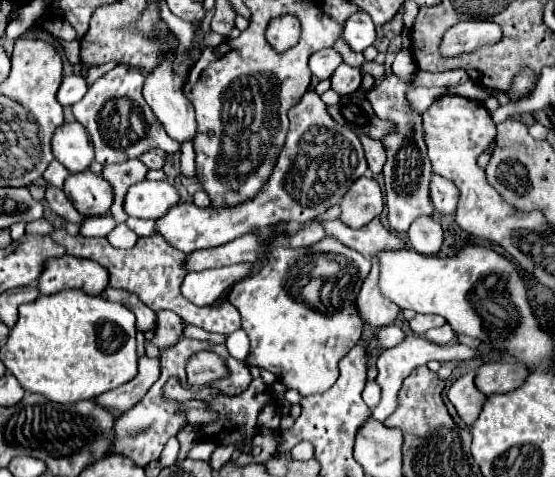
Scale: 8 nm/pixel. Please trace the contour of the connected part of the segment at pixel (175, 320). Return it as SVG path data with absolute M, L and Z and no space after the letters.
M158 311L156 313L156 329L152 343L158 349L168 349L182 339L182 319L172 311Z

